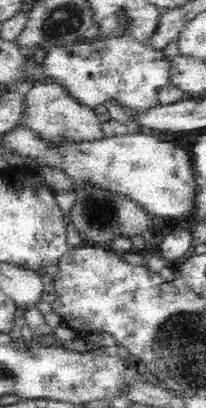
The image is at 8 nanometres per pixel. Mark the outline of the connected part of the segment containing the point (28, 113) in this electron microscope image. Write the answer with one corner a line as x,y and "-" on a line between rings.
52,81
33,83
24,98
21,122
48,147
61,147
65,143
93,143
105,139
99,115
95,111
71,99
66,91

